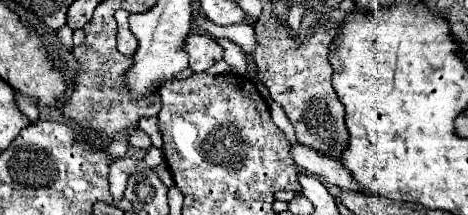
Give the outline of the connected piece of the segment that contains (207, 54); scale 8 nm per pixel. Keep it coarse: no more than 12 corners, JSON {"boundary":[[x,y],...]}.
{"boundary":[[188,36],[188,68],[206,72],[222,60],[222,46],[210,36]]}

